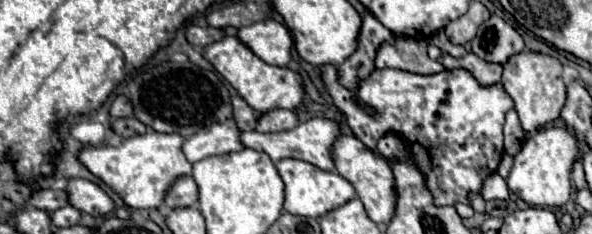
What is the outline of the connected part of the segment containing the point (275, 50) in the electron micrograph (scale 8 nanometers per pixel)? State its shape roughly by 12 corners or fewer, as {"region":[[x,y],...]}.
{"region":[[277,20],[239,28],[239,40],[267,64],[291,62],[293,38]]}

